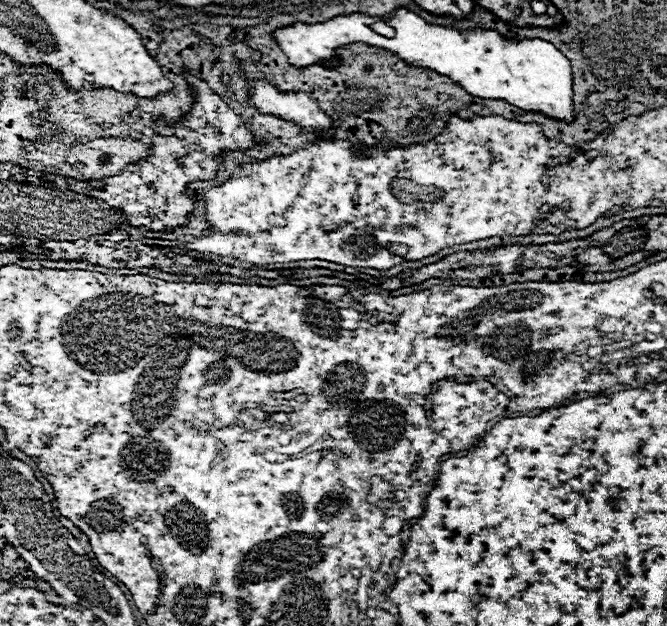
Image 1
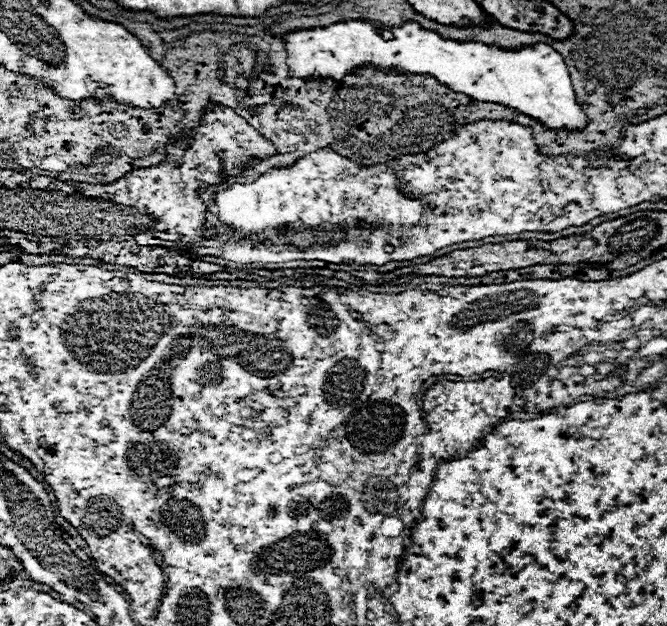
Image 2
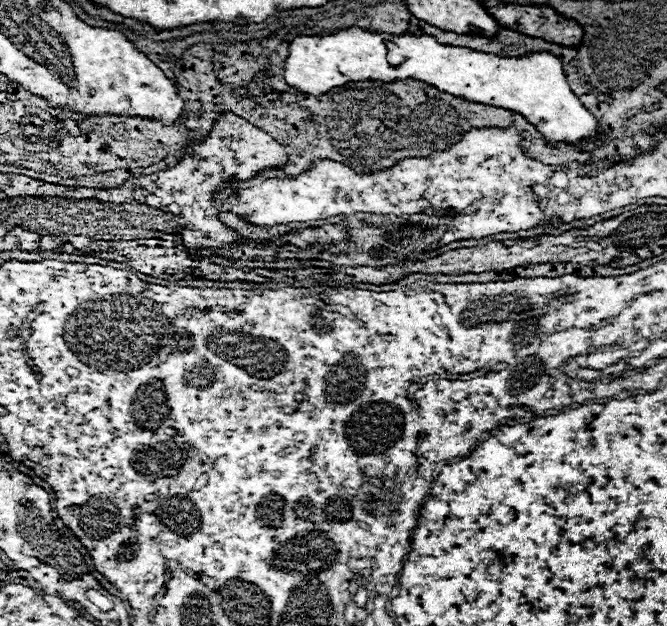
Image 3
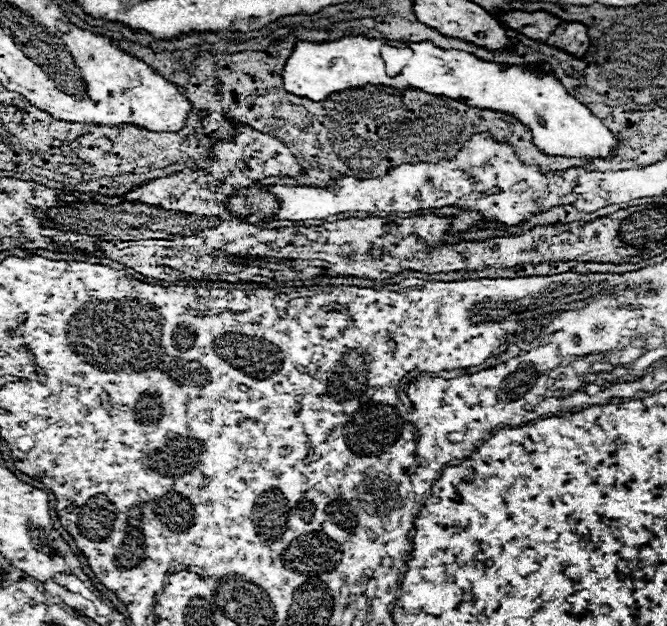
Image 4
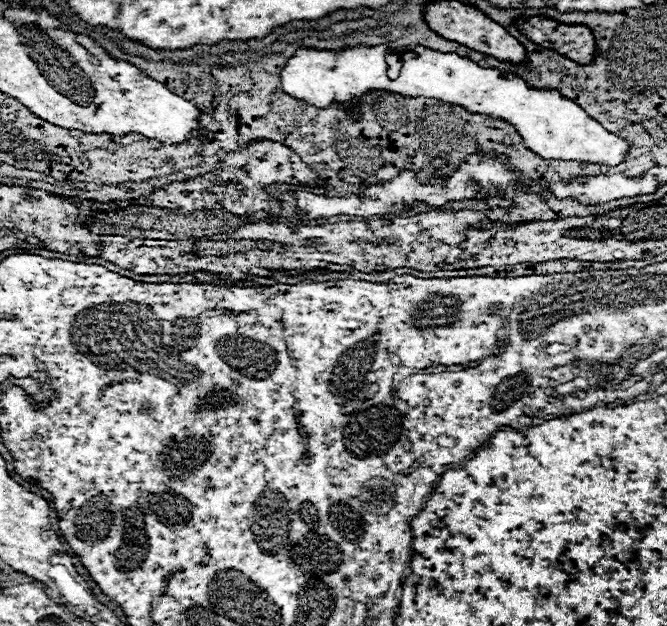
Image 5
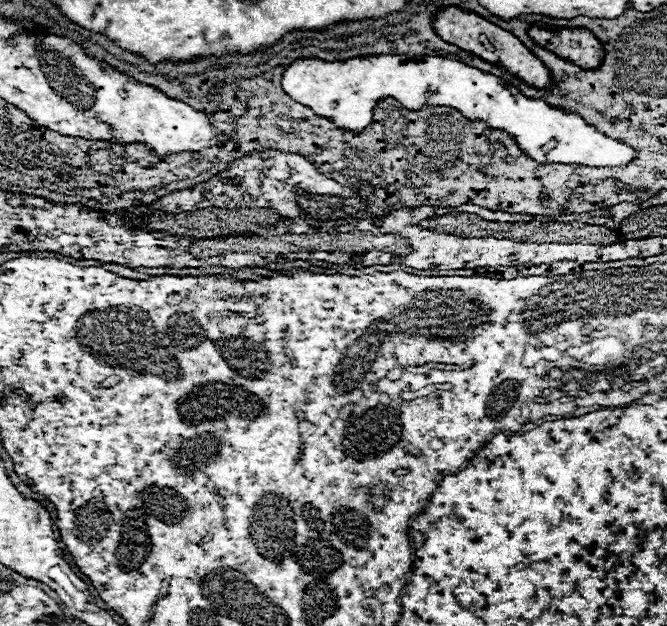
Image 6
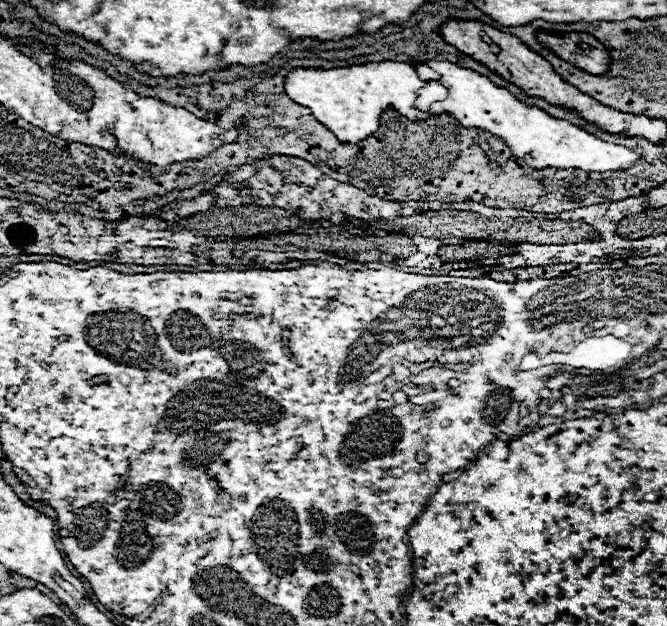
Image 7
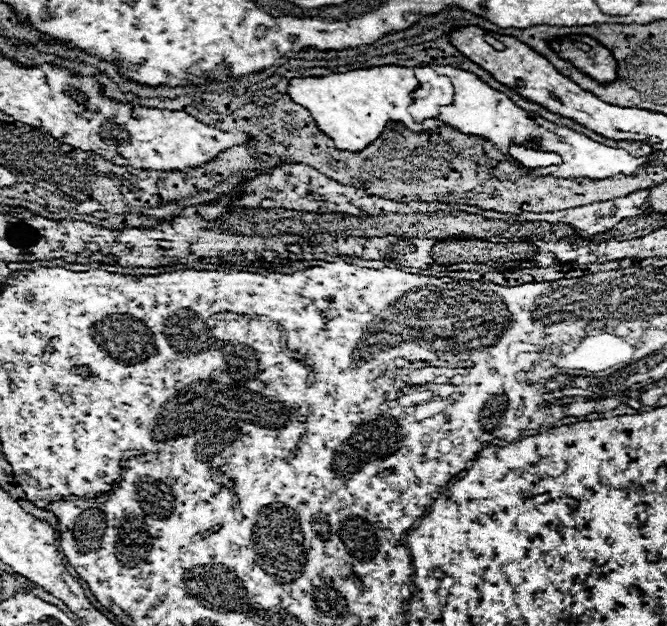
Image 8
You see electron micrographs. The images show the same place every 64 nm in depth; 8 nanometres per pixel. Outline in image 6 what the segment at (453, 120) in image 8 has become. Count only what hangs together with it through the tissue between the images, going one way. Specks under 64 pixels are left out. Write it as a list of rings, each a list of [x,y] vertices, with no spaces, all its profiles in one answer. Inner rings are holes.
[[[392,54],[354,56],[354,58],[348,58],[342,62],[326,62],[320,58],[298,58],[284,70],[282,88],[292,100],[312,108],[318,116],[332,118],[332,122],[336,126],[348,128],[352,132],[364,130],[370,124],[370,114],[372,114],[372,108],[376,106],[376,102],[380,98],[392,96],[408,110],[418,110],[424,104],[450,106],[450,108],[460,110],[470,120],[484,120],[492,128],[506,130],[508,134],[512,134],[516,138],[518,146],[540,164],[558,162],[558,164],[584,164],[584,166],[598,166],[598,168],[600,166],[614,168],[614,166],[626,166],[628,162],[632,162],[636,158],[634,148],[598,132],[594,126],[586,124],[580,114],[550,106],[548,102],[544,102],[540,98],[528,98],[516,86],[500,82],[500,78],[496,78],[494,74],[482,72],[474,66],[468,66],[460,60],[446,58],[446,56],[424,56],[422,60],[406,60],[404,64],[402,64],[402,58],[396,58]]]

